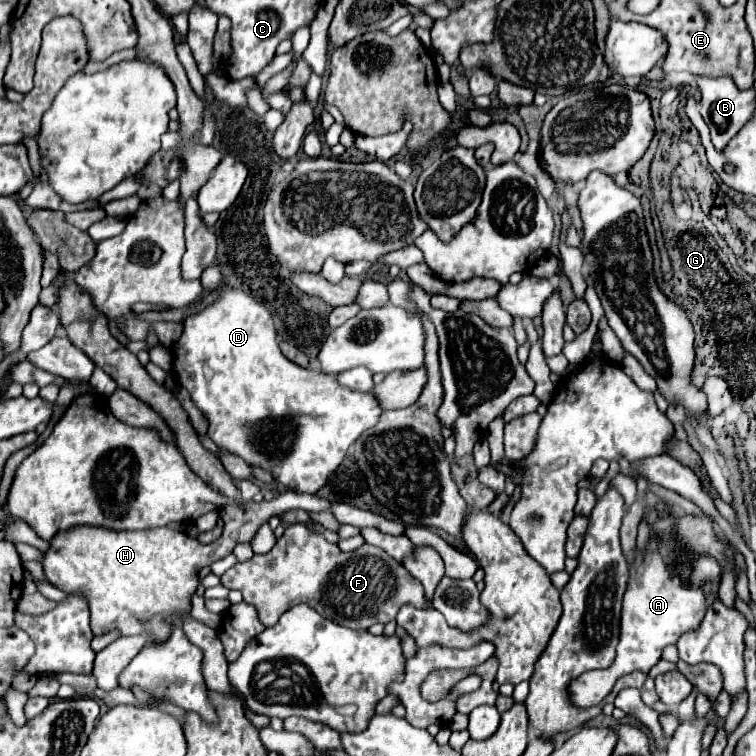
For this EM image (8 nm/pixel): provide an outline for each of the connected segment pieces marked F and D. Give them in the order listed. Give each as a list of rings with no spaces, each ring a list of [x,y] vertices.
[[[304,524],[288,526],[270,552],[254,554],[252,560],[226,570],[222,584],[240,590],[244,602],[258,610],[258,618],[266,628],[274,626],[286,608],[302,602],[352,630],[366,630],[376,622],[388,624],[406,604],[422,610],[432,608],[432,604],[426,604],[422,584],[382,548],[364,544],[352,552],[342,552],[320,534],[312,534]]]
[[[234,288],[234,290],[224,292],[224,296],[216,304],[212,304],[210,308],[198,312],[196,316],[190,316],[184,322],[184,332],[182,332],[182,338],[180,338],[180,356],[174,356],[172,370],[180,376],[182,386],[186,382],[186,390],[190,392],[192,400],[206,414],[206,418],[210,422],[208,436],[216,442],[216,446],[226,448],[232,454],[244,458],[250,466],[260,466],[260,468],[268,470],[274,476],[274,480],[290,486],[294,492],[298,490],[298,492],[316,494],[324,486],[326,478],[344,462],[346,452],[348,452],[348,446],[354,444],[358,440],[358,436],[362,436],[362,432],[366,432],[368,428],[372,428],[378,422],[378,416],[382,416],[382,412],[384,412],[384,408],[382,408],[380,400],[374,396],[374,392],[354,392],[350,388],[342,388],[342,384],[338,384],[338,380],[334,376],[326,376],[324,372],[318,372],[318,370],[300,368],[294,362],[290,362],[288,358],[284,358],[284,354],[278,348],[276,328],[274,328],[274,322],[272,322],[272,316],[270,316],[268,308],[262,302],[254,300],[250,294],[242,292],[240,288]]]

